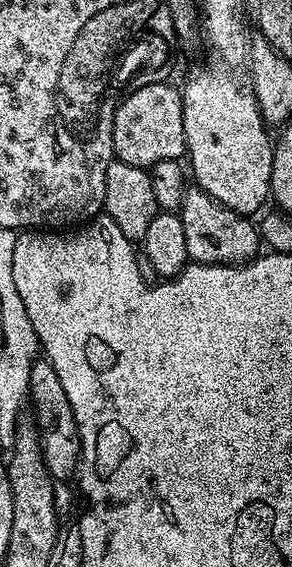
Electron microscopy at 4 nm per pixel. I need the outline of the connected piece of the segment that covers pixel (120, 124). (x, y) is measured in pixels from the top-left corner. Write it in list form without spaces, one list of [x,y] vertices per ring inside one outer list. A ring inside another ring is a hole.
[[[161,81],[143,87],[135,86],[131,95],[121,96],[114,108],[112,121],[115,159],[149,169],[156,165],[156,161],[181,160],[186,155],[182,92],[172,84],[170,81]]]

